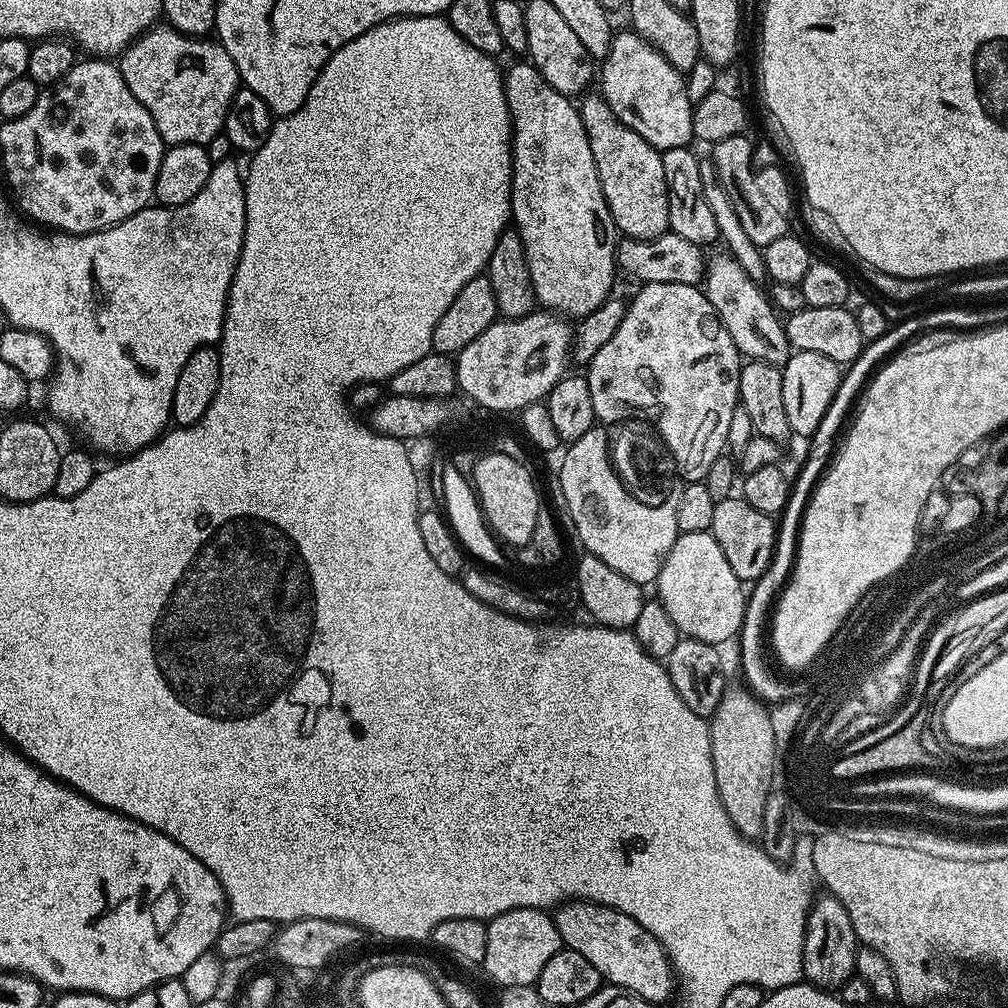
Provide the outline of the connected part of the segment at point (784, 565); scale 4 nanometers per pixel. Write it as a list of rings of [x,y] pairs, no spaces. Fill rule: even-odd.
[[[788,501],[781,513],[778,522],[775,554],[772,555],[770,566],[751,585],[745,601],[743,626],[740,629],[740,635],[738,637],[742,672],[746,680],[744,681],[745,687],[749,692],[752,692],[756,697],[768,704],[775,701],[776,696],[774,696],[774,690],[779,688],[780,682],[768,670],[764,662],[764,656],[762,654],[762,632],[764,630],[765,633],[768,617],[774,601],[777,599],[781,590],[787,585],[791,577],[791,571],[795,565],[795,555],[798,551],[799,527],[803,521],[804,509],[806,508],[803,504],[800,504],[800,507],[796,508],[796,512],[792,512],[792,503]]]

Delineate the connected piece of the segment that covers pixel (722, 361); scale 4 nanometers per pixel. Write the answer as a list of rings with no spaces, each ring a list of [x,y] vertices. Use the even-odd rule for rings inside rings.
[[[654,282],[653,284],[643,285],[637,294],[628,304],[628,310],[622,318],[622,326],[618,326],[618,331],[614,333],[614,338],[594,354],[592,361],[586,365],[586,379],[590,386],[590,398],[594,402],[594,414],[601,425],[618,424],[622,420],[630,420],[637,416],[643,418],[647,423],[655,428],[656,433],[664,440],[664,445],[672,455],[672,461],[676,463],[676,471],[679,472],[681,481],[696,480],[702,482],[714,466],[714,462],[719,456],[725,455],[727,434],[729,433],[730,420],[734,417],[734,410],[740,403],[740,370],[742,367],[742,357],[726,326],[718,318],[714,306],[706,298],[706,294],[697,285],[679,284],[678,282]]]

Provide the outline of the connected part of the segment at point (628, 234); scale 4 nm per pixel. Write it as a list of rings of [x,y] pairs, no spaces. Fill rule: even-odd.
[[[585,95],[578,107],[584,129],[590,138],[590,154],[594,154],[594,166],[600,175],[602,194],[608,203],[617,233],[629,240],[653,240],[669,231],[668,187],[666,170],[662,170],[660,149],[650,146],[646,138],[634,134],[630,126],[620,121],[603,96]]]

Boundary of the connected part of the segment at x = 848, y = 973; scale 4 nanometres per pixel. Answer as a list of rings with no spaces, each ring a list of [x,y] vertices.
[[[823,895],[813,899],[808,912],[808,929],[804,931],[803,979],[817,988],[838,990],[855,973],[858,941],[846,906],[834,895]]]

